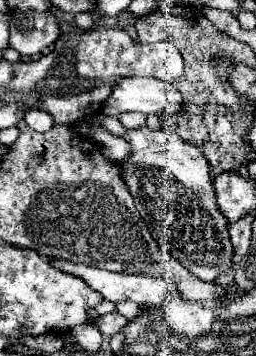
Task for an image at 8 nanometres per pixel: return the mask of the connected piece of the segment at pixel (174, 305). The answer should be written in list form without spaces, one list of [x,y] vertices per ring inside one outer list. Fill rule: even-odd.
[[[170,298],[164,306],[164,324],[170,332],[182,334],[182,336],[192,336],[198,332],[198,336],[206,334],[214,322],[214,312],[210,308],[192,304],[188,300],[180,298]],[[202,316],[202,320],[200,320]]]

